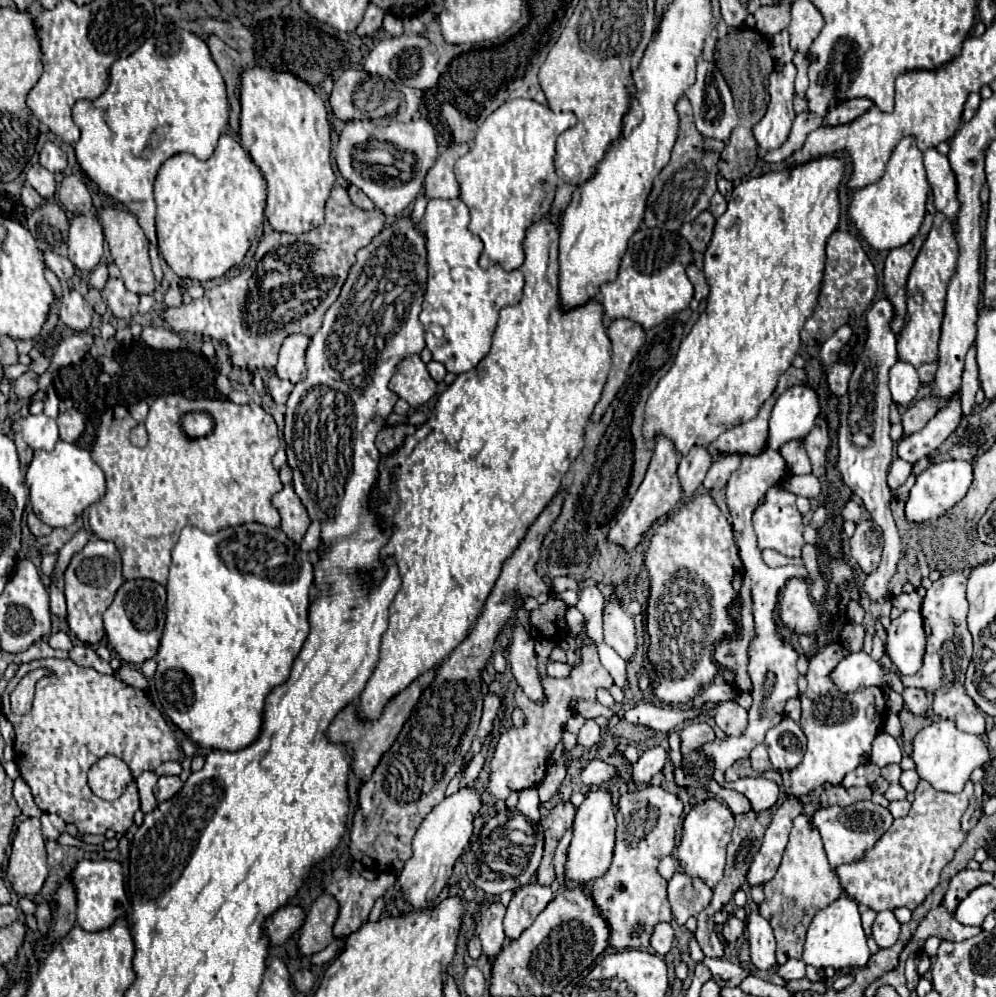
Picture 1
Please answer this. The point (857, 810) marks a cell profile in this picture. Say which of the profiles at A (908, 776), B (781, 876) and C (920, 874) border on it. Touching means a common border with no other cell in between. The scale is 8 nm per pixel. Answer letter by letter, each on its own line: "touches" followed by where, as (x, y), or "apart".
A: apart
B: touches (822, 843)
C: touches (867, 848)

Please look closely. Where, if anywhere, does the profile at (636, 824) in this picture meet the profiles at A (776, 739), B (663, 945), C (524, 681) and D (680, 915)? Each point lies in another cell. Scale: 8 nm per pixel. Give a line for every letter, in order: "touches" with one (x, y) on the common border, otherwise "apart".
A: apart
B: touches (654, 929)
C: apart
D: touches (668, 900)

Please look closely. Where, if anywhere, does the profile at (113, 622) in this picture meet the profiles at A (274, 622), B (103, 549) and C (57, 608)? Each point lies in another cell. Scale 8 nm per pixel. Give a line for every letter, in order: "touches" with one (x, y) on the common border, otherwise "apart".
A: touches (163, 631)
B: touches (108, 607)
C: apart

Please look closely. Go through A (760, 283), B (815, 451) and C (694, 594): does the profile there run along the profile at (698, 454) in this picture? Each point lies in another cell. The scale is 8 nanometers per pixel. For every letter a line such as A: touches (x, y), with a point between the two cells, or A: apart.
A: touches (692, 447)
B: apart
C: touches (693, 496)

